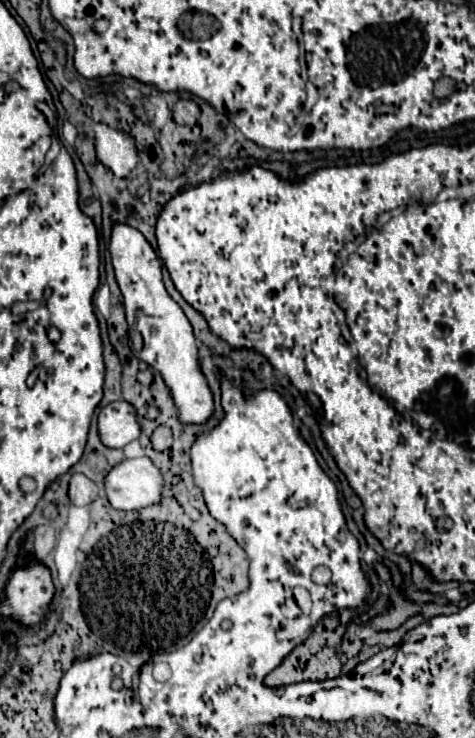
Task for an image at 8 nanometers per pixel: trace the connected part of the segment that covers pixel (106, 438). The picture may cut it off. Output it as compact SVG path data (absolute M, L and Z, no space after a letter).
M114 401L102 407L98 413L98 433L102 445L110 449L120 449L126 443L138 439L140 427L134 407L126 401Z

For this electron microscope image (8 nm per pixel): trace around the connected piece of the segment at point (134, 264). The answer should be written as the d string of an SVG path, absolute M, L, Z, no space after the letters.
M126 223L112 225L108 251L112 257L118 287L124 297L128 327L140 333L144 341L142 349L136 351L136 357L160 371L160 375L172 391L182 423L204 423L212 415L212 395L204 375L200 373L198 347L192 335L192 327L186 315L182 313L180 305L168 295L164 287L160 271L162 263L156 251L138 229Z

